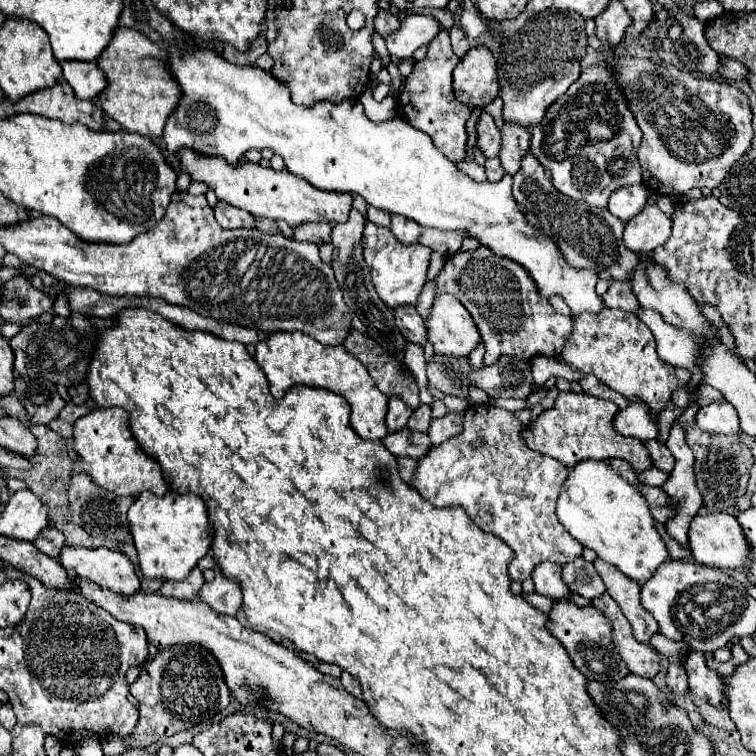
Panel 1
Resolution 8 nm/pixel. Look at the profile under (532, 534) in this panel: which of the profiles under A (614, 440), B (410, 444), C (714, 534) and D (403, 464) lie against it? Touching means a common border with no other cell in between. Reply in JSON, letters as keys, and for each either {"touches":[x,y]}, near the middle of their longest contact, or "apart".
{"A":{"touches":[539,451]},"B":{"touches":[426,453]},"C":"apart","D":{"touches":[413,471]}}

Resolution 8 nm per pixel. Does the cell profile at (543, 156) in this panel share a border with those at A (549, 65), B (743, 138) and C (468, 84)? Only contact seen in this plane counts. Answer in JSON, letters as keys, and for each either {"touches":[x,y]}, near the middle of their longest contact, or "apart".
{"A":{"touches":[556,99]},"B":{"touches":[633,116]},"C":"apart"}

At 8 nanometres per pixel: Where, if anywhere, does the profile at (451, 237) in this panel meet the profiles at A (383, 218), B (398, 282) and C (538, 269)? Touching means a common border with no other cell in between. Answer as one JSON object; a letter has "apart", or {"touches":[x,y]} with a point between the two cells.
{"A":"apart","B":{"touches":[425,245]},"C":{"touches":[447,229]}}

